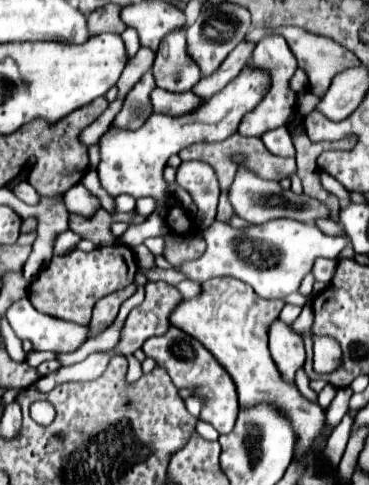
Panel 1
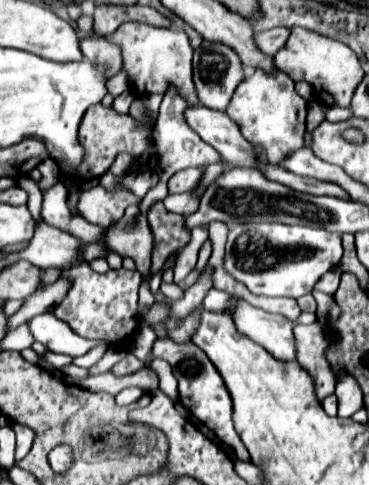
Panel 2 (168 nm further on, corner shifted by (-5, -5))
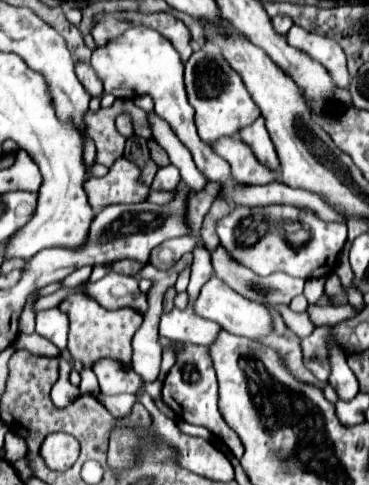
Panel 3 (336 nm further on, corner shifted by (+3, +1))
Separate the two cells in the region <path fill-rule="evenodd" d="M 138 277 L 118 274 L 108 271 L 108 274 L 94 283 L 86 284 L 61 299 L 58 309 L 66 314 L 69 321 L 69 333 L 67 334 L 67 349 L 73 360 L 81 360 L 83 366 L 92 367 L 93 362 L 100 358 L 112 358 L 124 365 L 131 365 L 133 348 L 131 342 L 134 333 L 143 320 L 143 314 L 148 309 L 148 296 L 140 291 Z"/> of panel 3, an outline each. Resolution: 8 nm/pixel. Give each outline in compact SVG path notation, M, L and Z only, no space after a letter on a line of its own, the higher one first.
M108 271L108 274L94 283L86 284L88 295L95 298L103 308L130 308L145 314L148 296L140 291L138 277Z
M84 287L65 295L57 307L68 317L67 349L73 360L81 360L83 366L89 368L100 358L112 358L124 365L131 365L133 354L131 342L141 325L143 314L130 308L103 308L93 296L88 295Z

